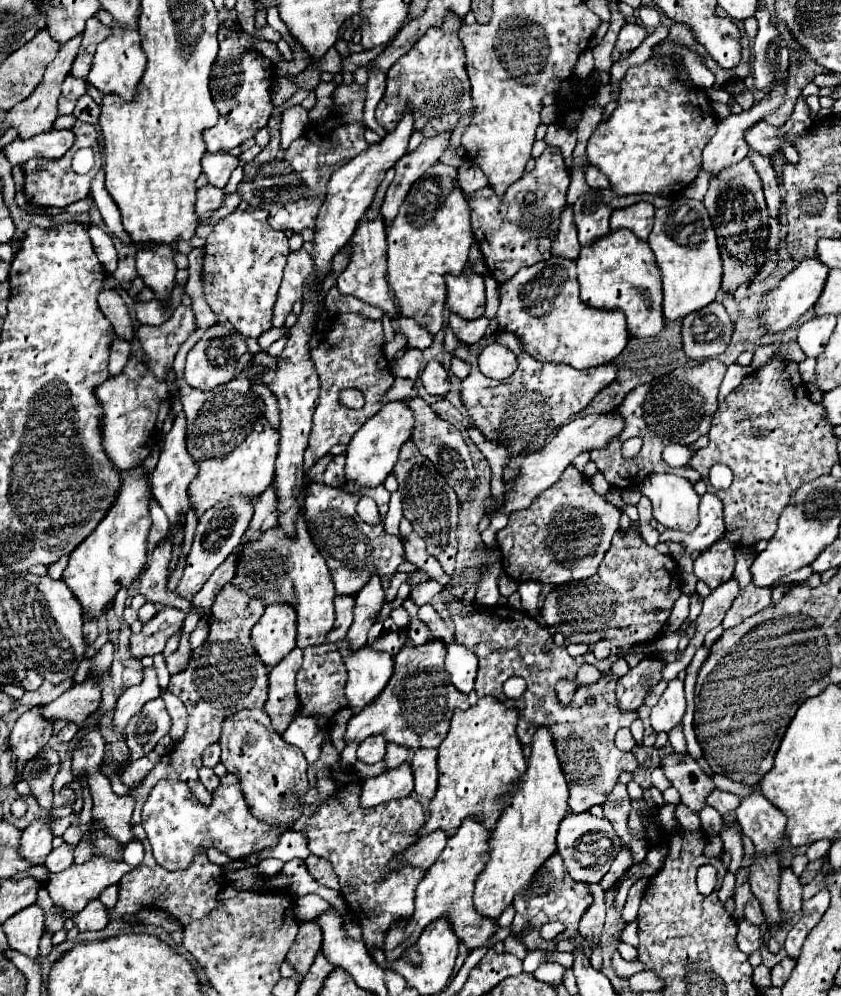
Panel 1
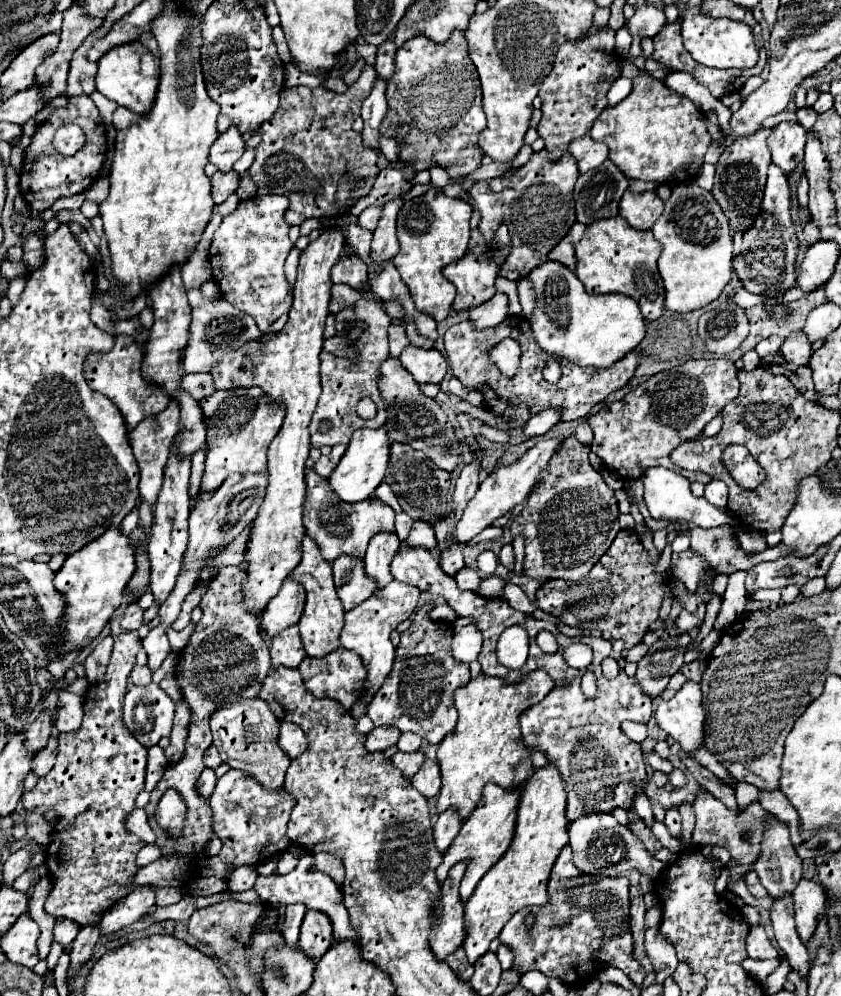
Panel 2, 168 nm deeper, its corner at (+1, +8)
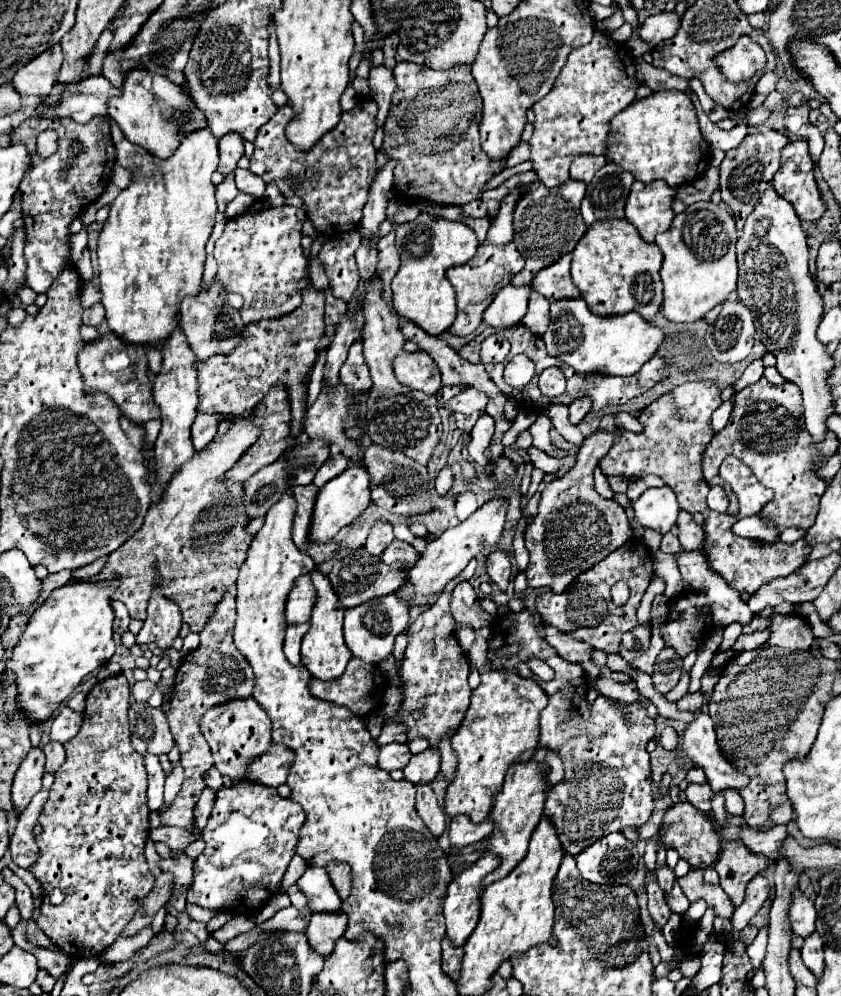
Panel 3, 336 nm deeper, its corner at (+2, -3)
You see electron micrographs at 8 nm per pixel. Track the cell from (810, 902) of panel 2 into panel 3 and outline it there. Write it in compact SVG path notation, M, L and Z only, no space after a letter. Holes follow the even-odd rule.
M818 933L810 935L808 939L804 939L804 947L802 947L802 961L804 965L816 975L816 979L820 977L820 973L824 971L824 947L822 947L822 939Z

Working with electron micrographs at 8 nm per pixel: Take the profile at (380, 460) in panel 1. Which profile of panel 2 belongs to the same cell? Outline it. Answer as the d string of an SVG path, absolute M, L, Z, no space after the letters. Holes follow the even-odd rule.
M379 426L377 430L373 428L355 430L351 442L347 444L347 452L343 454L341 462L329 476L329 484L333 486L335 494L345 502L361 502L369 498L385 478L385 470L389 464L389 446L391 446L391 440L387 436L385 426Z

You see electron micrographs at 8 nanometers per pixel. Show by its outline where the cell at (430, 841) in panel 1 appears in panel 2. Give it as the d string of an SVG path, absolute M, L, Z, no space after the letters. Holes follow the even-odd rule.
M449 808L443 814L439 814L439 820L435 822L435 828L433 828L433 838L435 838L437 850L445 852L449 848L449 844L457 836L461 824L463 824L463 820L457 816L455 808Z

